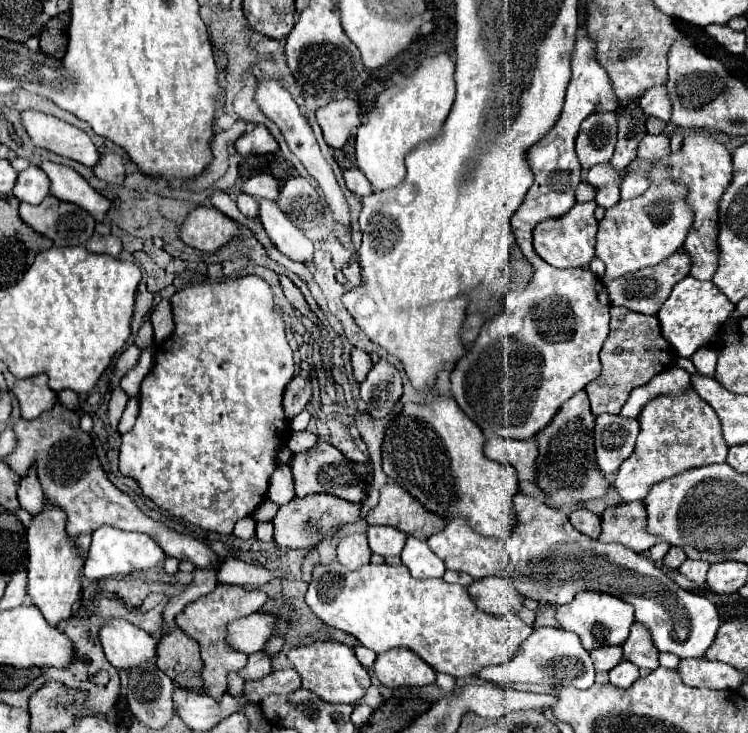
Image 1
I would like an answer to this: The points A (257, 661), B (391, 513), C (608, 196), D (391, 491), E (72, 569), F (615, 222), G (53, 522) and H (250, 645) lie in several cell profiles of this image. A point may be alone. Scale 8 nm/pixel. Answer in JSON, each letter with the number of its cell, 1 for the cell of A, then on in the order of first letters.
{"A":1,"B":2,"C":3,"D":2,"E":4,"F":5,"G":4,"H":6}

